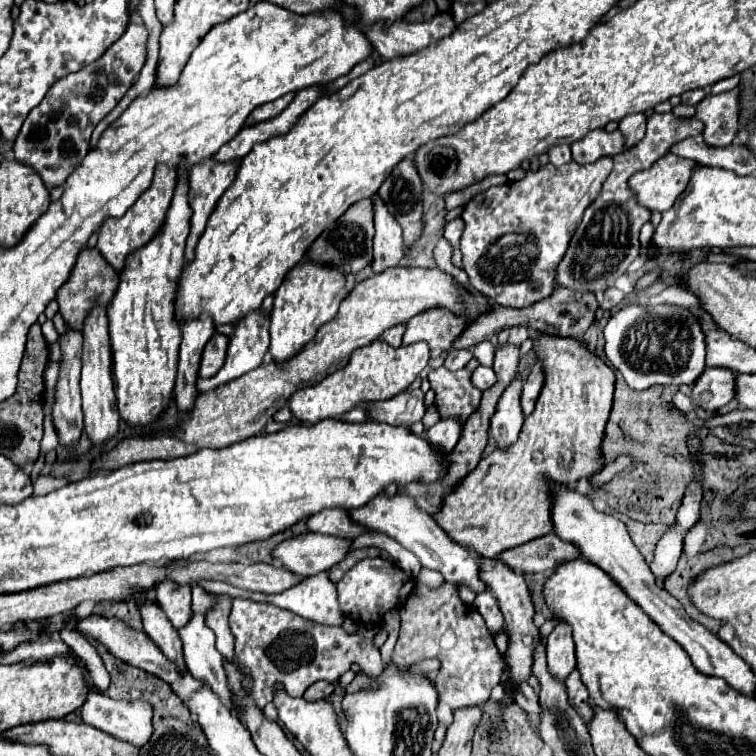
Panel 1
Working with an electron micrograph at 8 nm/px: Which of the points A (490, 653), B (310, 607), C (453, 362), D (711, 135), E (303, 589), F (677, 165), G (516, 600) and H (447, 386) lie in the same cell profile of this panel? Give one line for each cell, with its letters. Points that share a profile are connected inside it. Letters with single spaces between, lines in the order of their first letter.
A
B E
C
D
F
G
H

